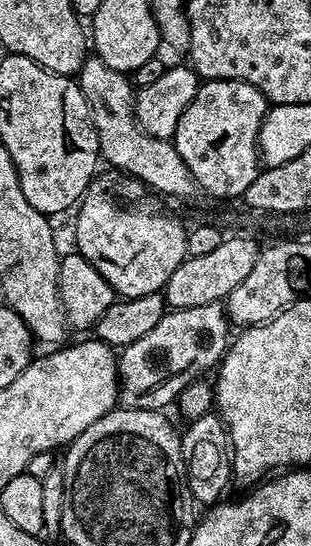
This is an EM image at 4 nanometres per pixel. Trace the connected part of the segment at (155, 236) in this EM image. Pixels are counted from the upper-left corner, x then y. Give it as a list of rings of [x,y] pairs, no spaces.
[[[100,183],[92,184],[78,206],[74,248],[113,287],[120,298],[141,297],[160,292],[169,275],[187,256],[187,229],[175,217],[166,217],[151,201],[140,205],[118,205]]]

